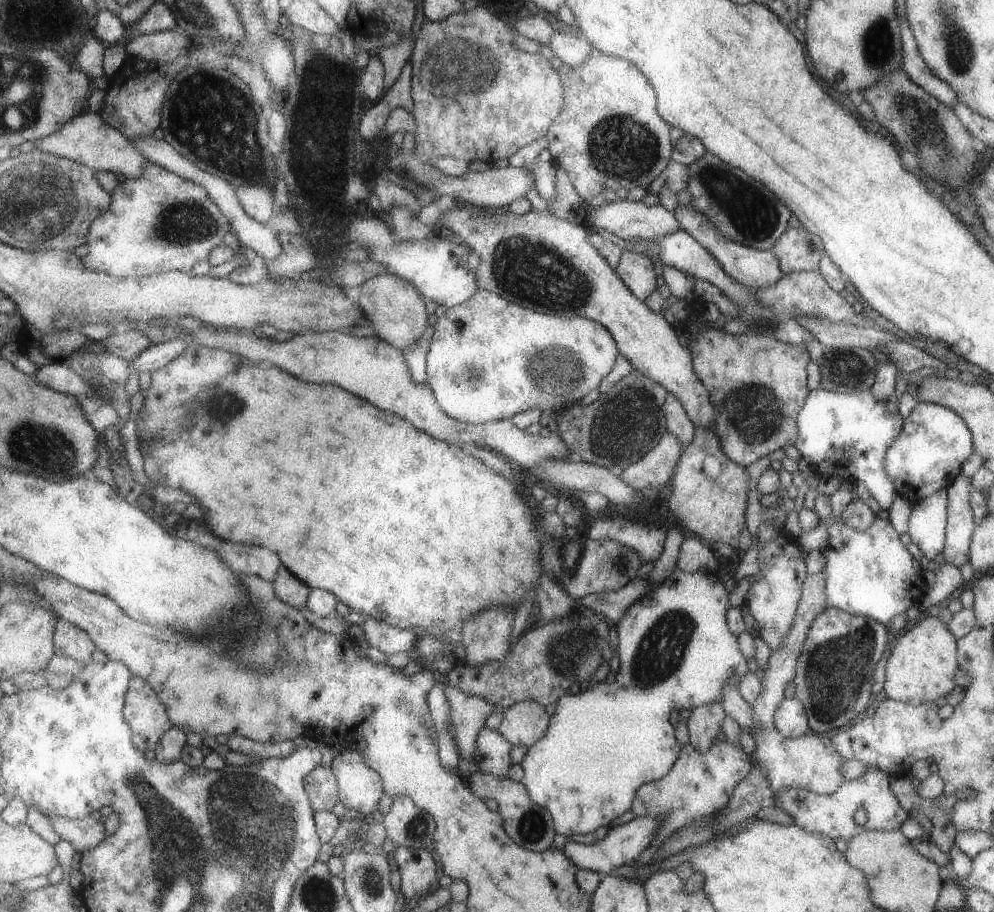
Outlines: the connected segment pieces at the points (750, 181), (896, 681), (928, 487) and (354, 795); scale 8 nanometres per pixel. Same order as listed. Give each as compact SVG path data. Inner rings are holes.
M708 152L687 167L689 179L686 189L692 195L690 207L696 209L697 213L704 214L719 230L721 237L765 251L770 249L789 227L792 212L769 188L738 167L730 166Z
M935 612L924 614L920 622L897 636L886 660L883 692L886 698L920 705L944 698L956 688L957 638Z
M917 401L912 412L903 418L895 441L888 446L885 471L898 495L916 504L924 497L946 489L960 475L960 469L973 453L971 432L959 414L949 408Z
M342 746L332 768L339 780L341 801L347 808L354 808L367 816L378 810L386 793L385 782L379 771L368 766L363 753Z

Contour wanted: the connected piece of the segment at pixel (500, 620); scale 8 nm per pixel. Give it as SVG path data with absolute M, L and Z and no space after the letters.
M488 608L484 614L470 617L460 630L467 648L466 662L479 667L508 656L513 617L508 608Z

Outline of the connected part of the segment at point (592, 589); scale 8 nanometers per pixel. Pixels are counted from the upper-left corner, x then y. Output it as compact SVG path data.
M588 538L579 556L576 570L572 576L565 579L564 590L573 599L581 599L594 593L609 593L626 586L636 578L642 560L635 550L619 542L599 541Z

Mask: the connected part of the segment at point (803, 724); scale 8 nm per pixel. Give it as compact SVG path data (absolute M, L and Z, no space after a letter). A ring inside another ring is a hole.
M796 697L785 698L778 705L773 723L786 738L796 738L810 732L804 705Z

